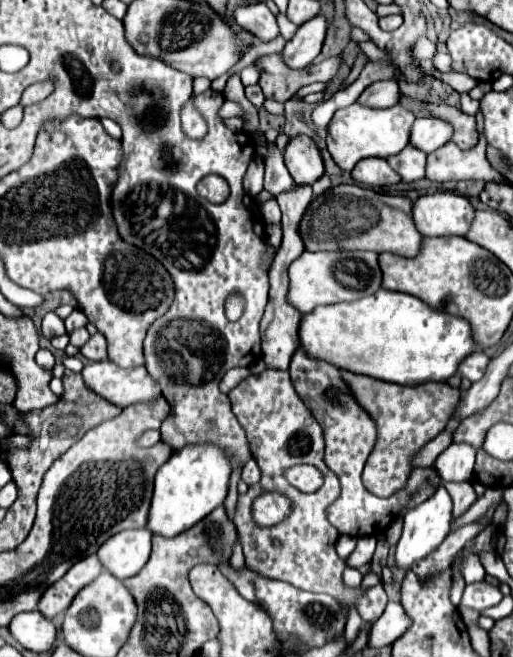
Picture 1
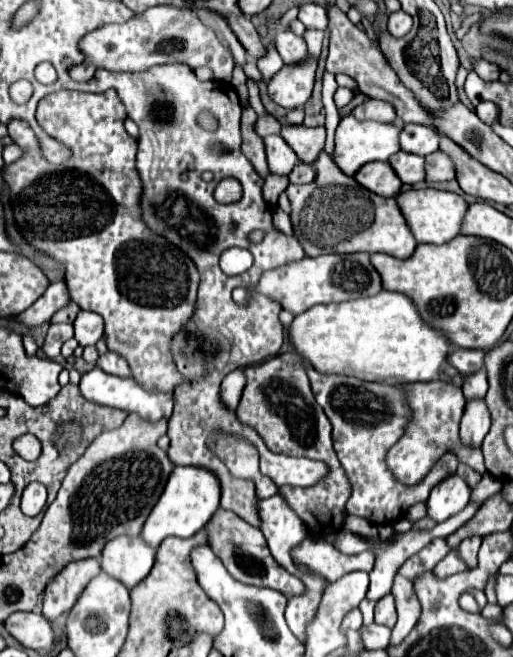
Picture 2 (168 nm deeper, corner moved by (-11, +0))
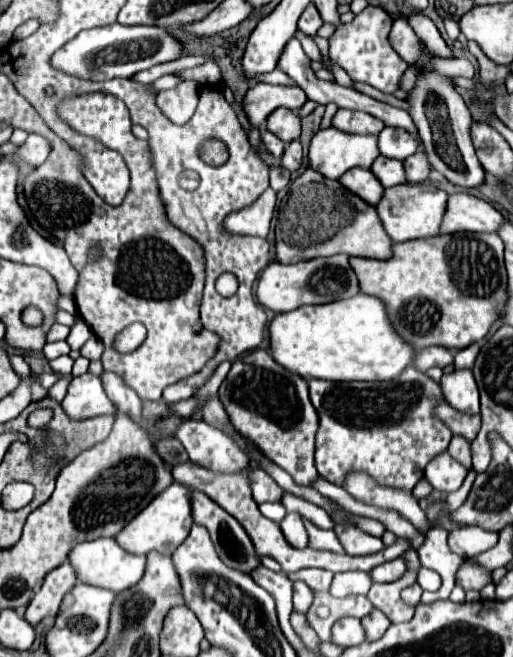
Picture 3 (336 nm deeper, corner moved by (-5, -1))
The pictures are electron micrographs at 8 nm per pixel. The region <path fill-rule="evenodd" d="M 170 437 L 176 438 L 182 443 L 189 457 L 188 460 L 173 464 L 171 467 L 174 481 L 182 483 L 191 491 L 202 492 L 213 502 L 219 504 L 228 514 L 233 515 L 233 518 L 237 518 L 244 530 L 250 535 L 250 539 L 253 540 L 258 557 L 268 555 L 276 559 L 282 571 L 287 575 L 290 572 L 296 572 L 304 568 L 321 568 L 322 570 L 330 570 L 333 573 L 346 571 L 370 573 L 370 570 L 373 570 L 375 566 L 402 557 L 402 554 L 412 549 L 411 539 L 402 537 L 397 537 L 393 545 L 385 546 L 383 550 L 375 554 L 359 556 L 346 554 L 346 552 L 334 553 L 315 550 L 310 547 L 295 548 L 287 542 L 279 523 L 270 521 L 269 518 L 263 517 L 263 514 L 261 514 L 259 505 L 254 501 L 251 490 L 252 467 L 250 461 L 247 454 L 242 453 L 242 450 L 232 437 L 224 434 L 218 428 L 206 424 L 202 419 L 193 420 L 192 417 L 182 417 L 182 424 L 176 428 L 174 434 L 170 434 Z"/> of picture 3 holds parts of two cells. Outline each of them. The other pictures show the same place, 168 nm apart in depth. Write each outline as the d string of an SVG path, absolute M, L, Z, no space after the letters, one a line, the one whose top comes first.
M182 417L182 424L170 437L182 443L189 460L209 470L235 473L250 464L247 454L242 453L232 437L206 424L202 419Z
M185 460L171 467L172 477L174 481L182 483L183 486L191 489L191 491L202 492L208 496L213 502L216 502L222 509L226 510L228 514L233 515L241 523L244 530L250 535L253 540L254 548L258 557L268 555L279 562L282 571L287 575L290 572L296 572L304 568L321 568L322 570L330 570L333 573L340 573L346 571L361 571L370 573L375 566L394 558L402 557L402 554L407 550L412 549L412 542L409 538L397 537L393 545L385 546L383 550L375 554L353 556L346 554L346 552L337 553L330 551L315 550L310 547L295 548L289 544L280 529L279 523L270 521L269 518L263 517L259 505L254 501L253 492L251 490L251 465L243 468L235 473L218 473L209 468L205 468L200 464L193 462L193 460Z

